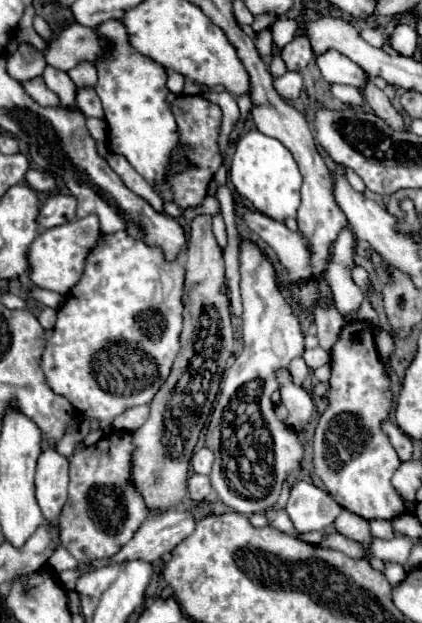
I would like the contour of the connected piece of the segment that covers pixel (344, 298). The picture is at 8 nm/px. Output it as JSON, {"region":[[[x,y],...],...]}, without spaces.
{"region":[[[345,228],[333,246],[333,256],[327,270],[329,286],[335,298],[335,308],[339,310],[341,316],[349,316],[357,312],[365,298],[363,290],[359,290],[359,286],[351,278],[351,270],[355,268],[353,248],[355,248],[355,238],[351,230]]]}

